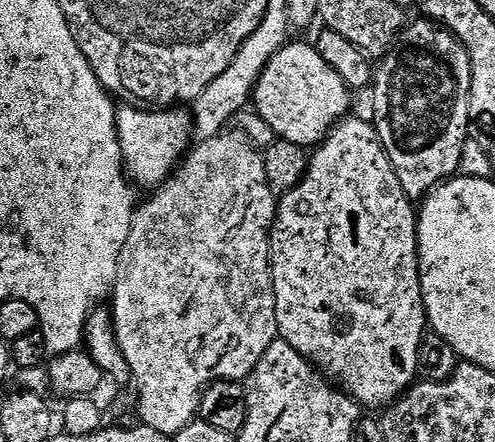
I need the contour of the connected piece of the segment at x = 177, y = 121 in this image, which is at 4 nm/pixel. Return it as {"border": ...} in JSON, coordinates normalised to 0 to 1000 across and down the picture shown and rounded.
{"border":[[[281,238],[271,240],[242,240],[232,253],[240,317],[248,330],[248,367],[263,403],[283,425],[319,428],[335,416],[388,339],[396,281],[388,253],[384,260],[378,247],[291,247]]]}

